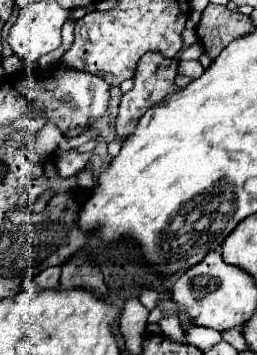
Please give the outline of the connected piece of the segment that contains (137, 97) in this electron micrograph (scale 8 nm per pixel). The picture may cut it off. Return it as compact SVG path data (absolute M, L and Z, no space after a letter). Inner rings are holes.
M145 54L139 64L137 64L137 72L135 72L135 78L133 78L133 88L123 94L121 98L121 106L119 106L119 116L115 120L115 126L117 126L117 134L121 138L127 138L135 126L137 126L137 120L155 104L159 104L165 96L177 92L179 88L175 86L175 76L177 76L177 60L167 60L163 58L161 54Z

